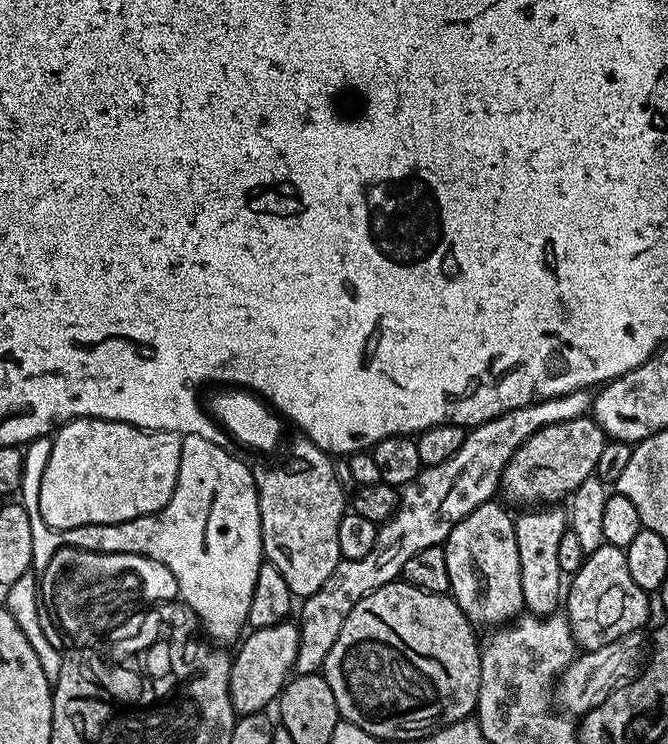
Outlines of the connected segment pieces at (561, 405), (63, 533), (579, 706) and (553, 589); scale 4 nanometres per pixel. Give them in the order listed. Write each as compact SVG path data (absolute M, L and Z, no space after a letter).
M579 388L570 394L515 408L471 429L464 437L462 450L458 450L454 458L446 458L446 462L438 466L421 467L419 474L399 493L396 511L377 527L374 550L370 550L366 558L341 559L340 564L334 566L334 574L322 582L322 590L307 597L301 608L299 605L300 641L295 671L300 674L319 673L326 662L326 654L330 654L330 646L334 646L334 638L338 638L338 630L342 630L342 622L346 622L350 610L358 606L360 599L383 584L393 583L403 573L406 562L418 554L418 550L426 550L435 544L443 545L459 520L466 518L470 510L493 499L510 458L518 446L526 442L526 438L546 426L589 415L593 399L589 389Z
M190 434L183 437L181 442L181 468L178 470L177 485L174 486L173 496L164 508L151 516L136 517L121 524L86 525L78 529L58 530L48 526L39 513L39 486L46 464L50 461L52 439L51 435L39 436L23 449L24 465L18 500L24 505L26 514L30 514L30 530L34 534L33 569L41 570L40 568L46 567L47 564L49 567L61 550L71 548L91 552L122 552L125 556L145 556L154 562L162 562L162 566L166 566L166 570L174 574L174 582L178 582L180 591L179 599L187 608L194 610L209 641L219 642L221 645L228 644L231 640L239 641L242 633L248 628L250 598L254 598L254 582L258 582L258 570L260 565L265 563L258 490L253 469L245 461L222 450L222 446L214 446L214 442L198 438L198 434Z
M632 632L629 636L610 642L610 646L602 646L589 652L581 651L555 681L554 693L556 692L557 702L561 704L559 707L565 713L579 718L585 712L594 710L594 706L602 703L616 688L621 688L637 676L646 659L646 640L642 637L640 632Z
M536 506L531 510L524 510L521 516L515 517L516 537L518 538L518 566L522 570L522 598L524 608L534 616L550 616L562 604L562 573L558 566L558 545L562 543L562 534L569 531L568 517L565 509L560 506Z

